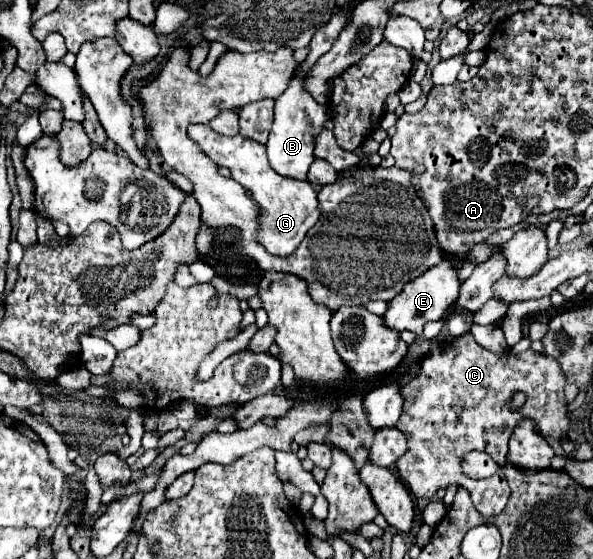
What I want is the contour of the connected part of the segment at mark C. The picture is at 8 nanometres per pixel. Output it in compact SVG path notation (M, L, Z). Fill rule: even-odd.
M463 334L459 338L449 338L445 340L447 346L441 348L441 342L433 338L431 348L427 358L421 364L419 374L405 386L401 386L403 394L403 412L397 422L397 430L401 430L407 438L407 452L395 462L397 476L403 480L403 484L409 488L409 492L415 498L431 500L433 494L443 488L443 486L459 486L465 488L471 498L475 508L483 516L497 516L503 506L509 500L509 484L501 474L495 474L493 478L487 480L471 480L461 474L461 456L471 452L471 450L481 450L487 452L501 468L505 468L505 454L507 454L507 442L519 424L519 420L529 418L535 422L535 430L543 434L545 438L555 438L563 440L569 432L569 412L567 412L567 400L563 394L565 388L565 378L561 372L561 366L555 358L547 354L533 352L531 348L521 354L493 354L493 352L479 346L473 338L473 334ZM513 392L525 392L527 402L519 410L511 410L509 400Z

